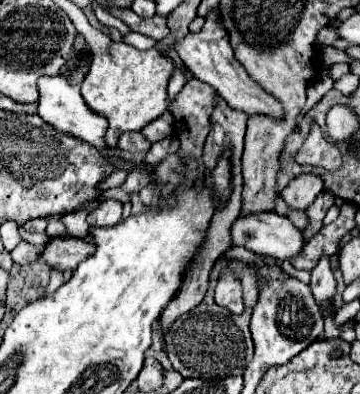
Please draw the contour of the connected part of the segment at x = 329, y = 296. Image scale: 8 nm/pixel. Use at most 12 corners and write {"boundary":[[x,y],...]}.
{"boundary":[[323,255],[311,271],[310,287],[318,305],[330,306],[337,282],[329,257]]}

